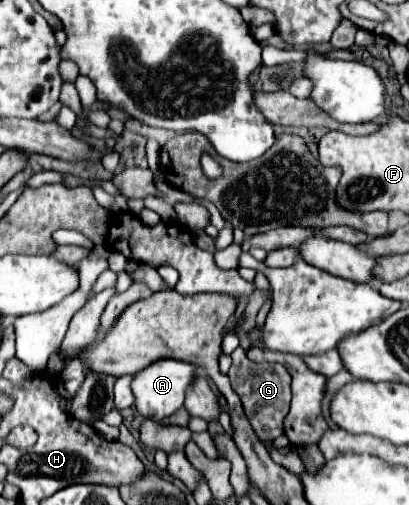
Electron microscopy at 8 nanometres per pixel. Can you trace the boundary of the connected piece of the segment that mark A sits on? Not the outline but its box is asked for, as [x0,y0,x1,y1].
[131,358,195,420]

